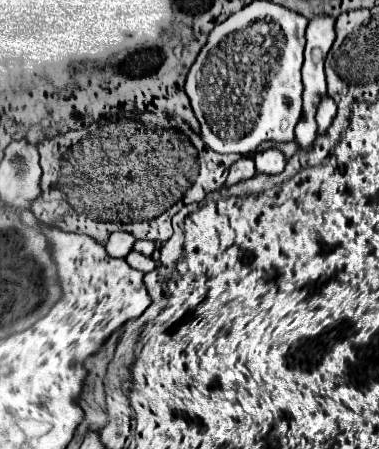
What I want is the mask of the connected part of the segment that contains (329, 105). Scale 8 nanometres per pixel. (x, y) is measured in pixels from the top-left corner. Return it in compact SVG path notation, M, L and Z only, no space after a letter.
M323 98L321 104L319 104L319 108L317 108L317 116L315 116L315 120L319 124L319 134L327 134L331 122L335 118L335 112L337 112L335 102L331 98Z

